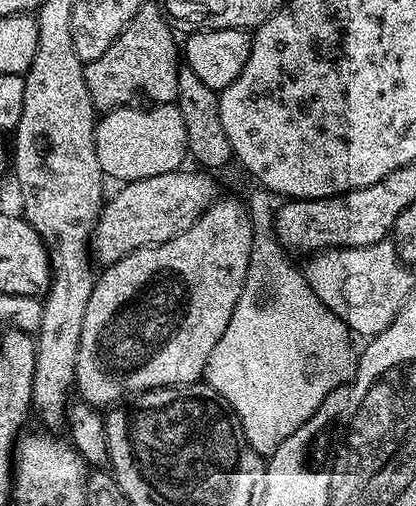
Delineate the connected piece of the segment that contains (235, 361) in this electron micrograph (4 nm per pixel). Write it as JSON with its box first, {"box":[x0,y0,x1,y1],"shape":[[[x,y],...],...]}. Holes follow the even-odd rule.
{"box":[204,185,357,455],"shape":[[[254,185],[248,197],[246,196],[253,231],[248,273],[245,275],[245,285],[237,298],[232,318],[212,349],[204,376],[207,386],[216,389],[228,401],[250,447],[261,455],[273,454],[279,444],[318,411],[320,404],[335,388],[353,378],[357,367],[357,354],[352,347],[350,329],[316,297],[305,272],[292,265],[288,259],[289,254],[274,234],[274,202],[276,203],[274,193],[261,185]],[[256,277],[260,284],[268,283],[270,287],[271,298],[265,304],[252,300],[256,293]]]}

